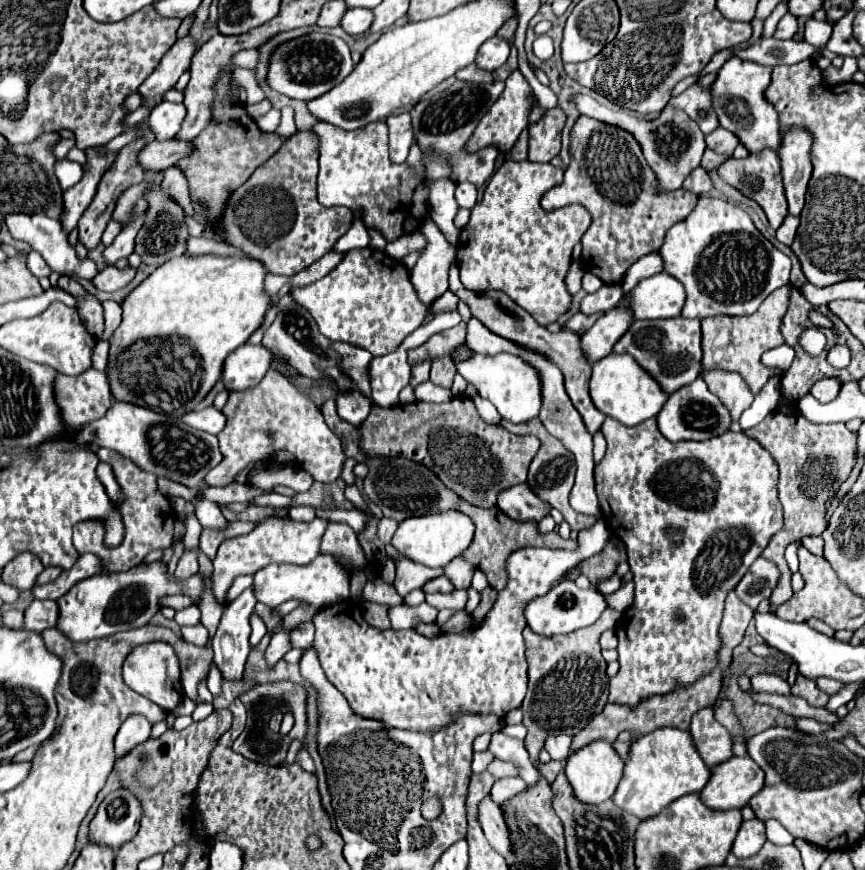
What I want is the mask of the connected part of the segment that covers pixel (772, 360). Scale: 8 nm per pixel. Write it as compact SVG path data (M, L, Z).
M778 346L774 350L768 350L764 352L764 358L762 358L762 364L768 366L768 370L774 370L774 368L780 369L784 374L792 364L794 360L794 350L790 346Z

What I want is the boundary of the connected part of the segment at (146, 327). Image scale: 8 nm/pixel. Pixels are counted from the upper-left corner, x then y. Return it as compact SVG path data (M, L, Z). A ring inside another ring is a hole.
M182 254L180 258L172 258L158 266L120 304L122 322L112 334L106 368L112 396L120 402L144 406L172 418L182 418L184 412L192 412L220 380L224 358L242 346L262 324L262 318L270 308L270 298L264 294L264 276L264 266L250 258ZM196 358L200 374L186 376L186 364L196 362Z

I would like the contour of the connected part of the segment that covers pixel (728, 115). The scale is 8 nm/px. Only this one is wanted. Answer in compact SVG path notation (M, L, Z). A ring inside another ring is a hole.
M728 58L710 86L712 92L712 108L718 116L718 122L722 128L730 130L740 138L740 142L750 150L750 152L760 152L764 148L776 150L780 146L780 124L778 124L778 114L774 106L766 100L764 92L770 84L770 72L772 68L760 66L748 60L740 58Z

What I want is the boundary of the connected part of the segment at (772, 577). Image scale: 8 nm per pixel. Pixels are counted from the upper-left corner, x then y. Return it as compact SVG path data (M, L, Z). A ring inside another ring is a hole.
M758 558L752 564L752 568L744 574L744 578L740 580L734 592L740 596L740 600L744 600L744 604L756 610L756 606L772 594L776 582L778 582L776 564L770 560Z

